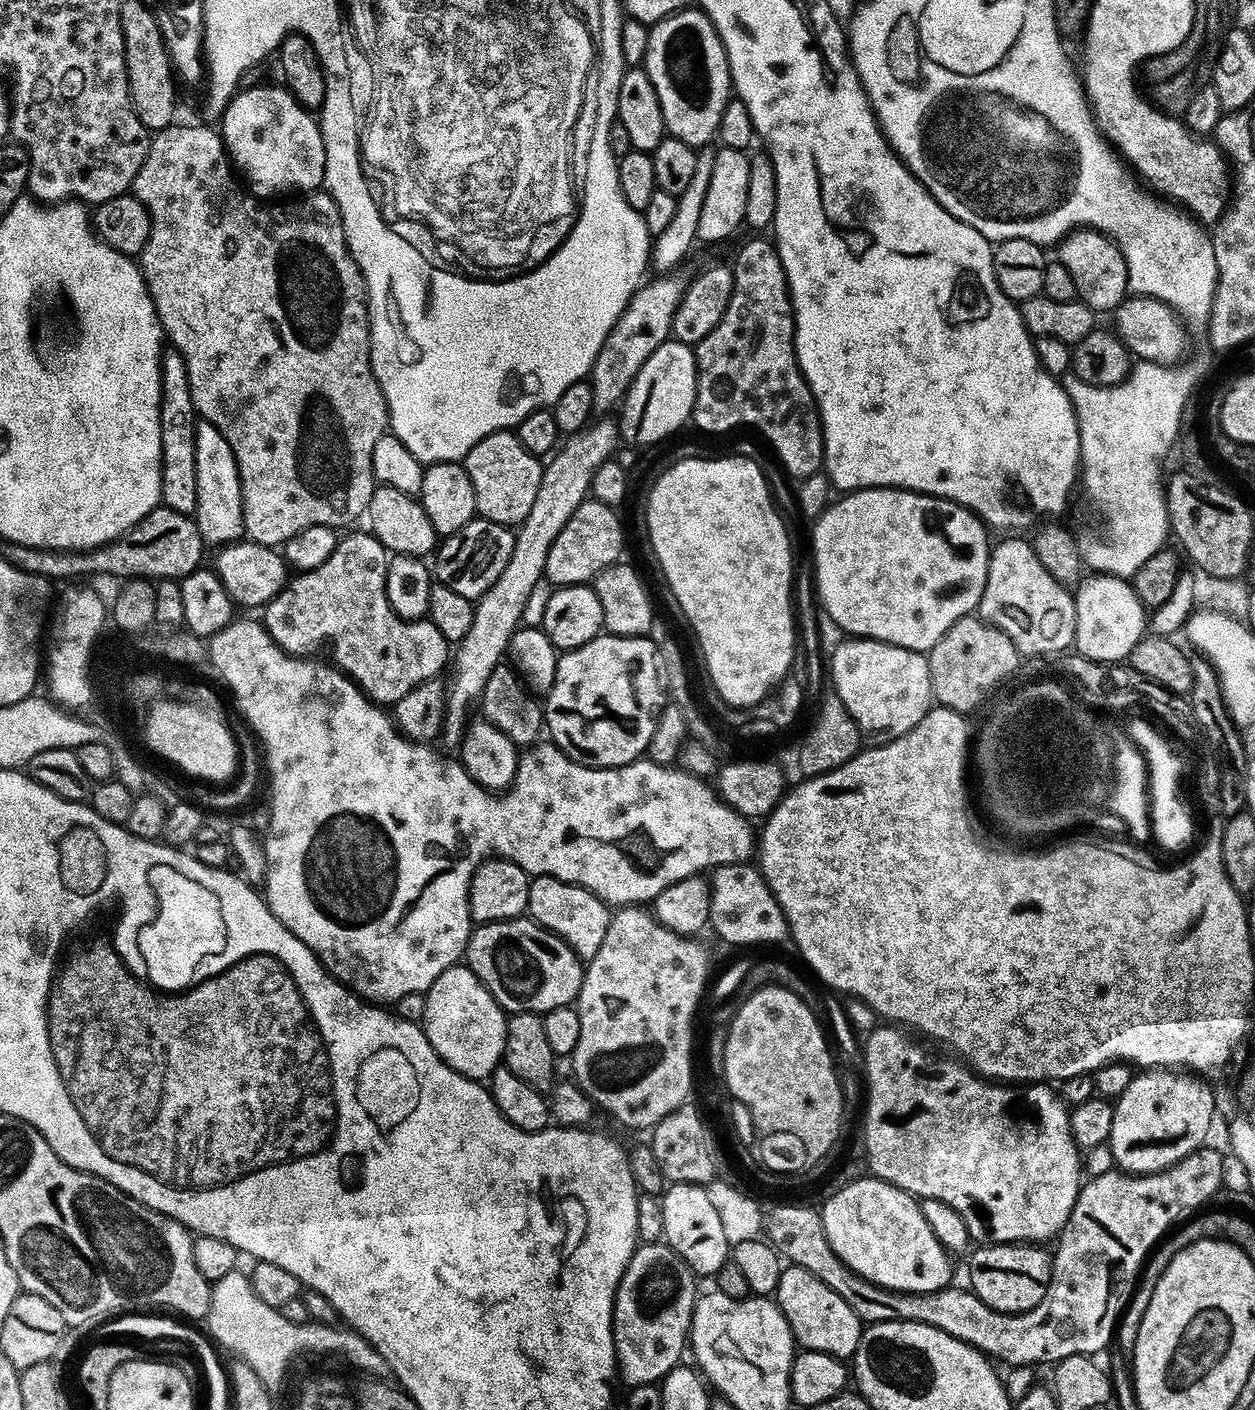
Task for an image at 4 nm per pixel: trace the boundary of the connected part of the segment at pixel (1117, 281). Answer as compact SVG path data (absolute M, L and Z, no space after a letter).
M1077 230L1064 237L1058 245L1059 263L1070 270L1079 303L1091 308L1097 314L1112 314L1130 296L1128 286L1128 267L1120 248L1102 235L1091 230Z

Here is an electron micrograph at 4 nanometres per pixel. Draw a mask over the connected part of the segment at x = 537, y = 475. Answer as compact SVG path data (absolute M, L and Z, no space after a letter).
M515 431L496 432L478 442L478 446L474 446L474 450L470 450L468 457L462 461L462 467L467 470L474 486L476 510L483 519L515 529L530 518L530 510L534 510L534 502L538 502L538 490L542 490L545 465L541 457L522 446Z

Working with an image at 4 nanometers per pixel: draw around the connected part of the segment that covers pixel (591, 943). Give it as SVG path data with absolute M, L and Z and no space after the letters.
M538 876L532 880L527 915L547 932L561 936L584 962L592 961L598 950L602 950L602 942L606 942L606 930L610 930L613 918L609 905L600 897L582 886L562 882L553 876Z

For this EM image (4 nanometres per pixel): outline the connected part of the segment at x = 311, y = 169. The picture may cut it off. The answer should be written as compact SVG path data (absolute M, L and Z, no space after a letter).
M237 93L229 104L229 109L221 117L220 133L224 138L231 163L243 176L245 185L256 199L265 202L284 200L301 195L311 195L324 184L326 172L326 148L322 130L315 115L297 102L295 95L282 94L243 94Z

